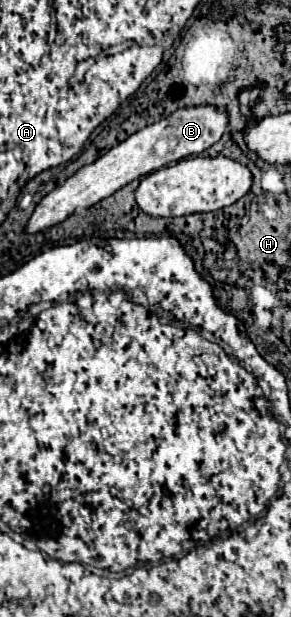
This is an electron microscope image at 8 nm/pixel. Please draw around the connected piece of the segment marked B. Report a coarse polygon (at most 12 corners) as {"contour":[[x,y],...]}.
{"contour":[[187,106],[135,132],[37,204],[27,232],[221,140],[229,112]]}

